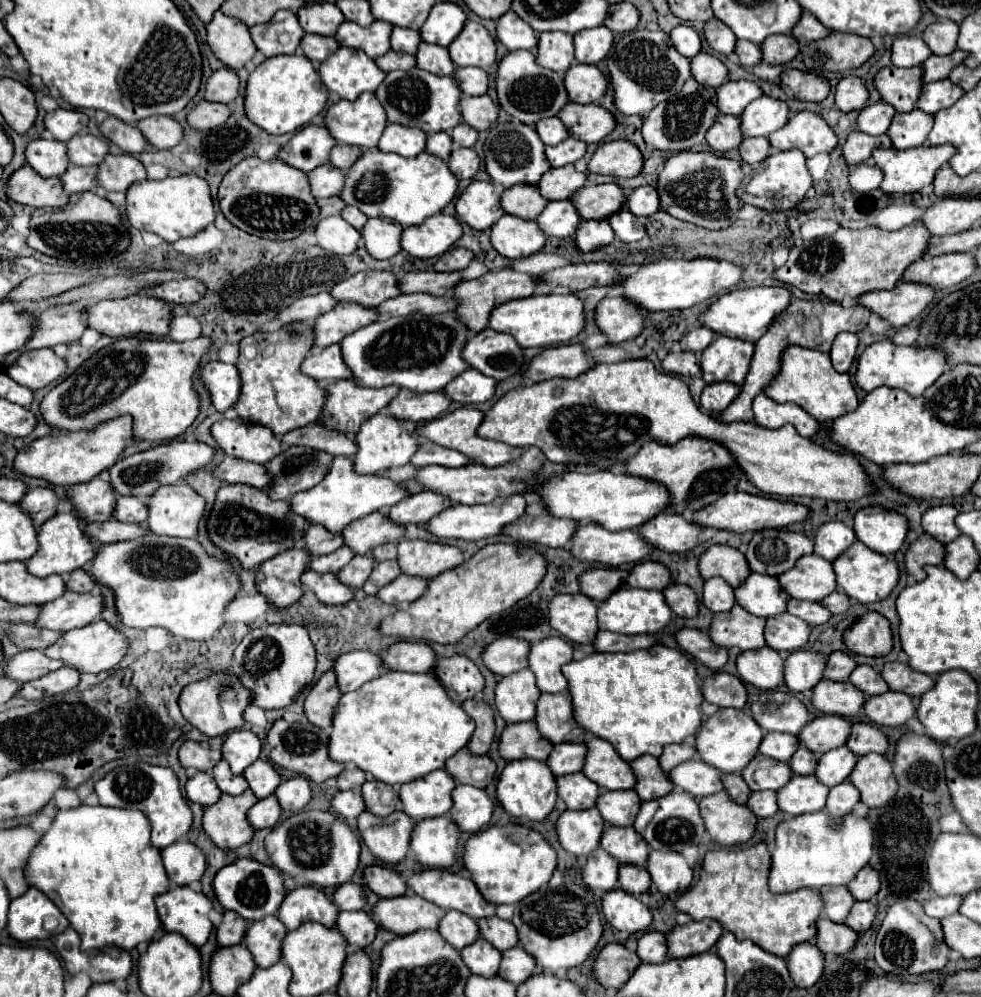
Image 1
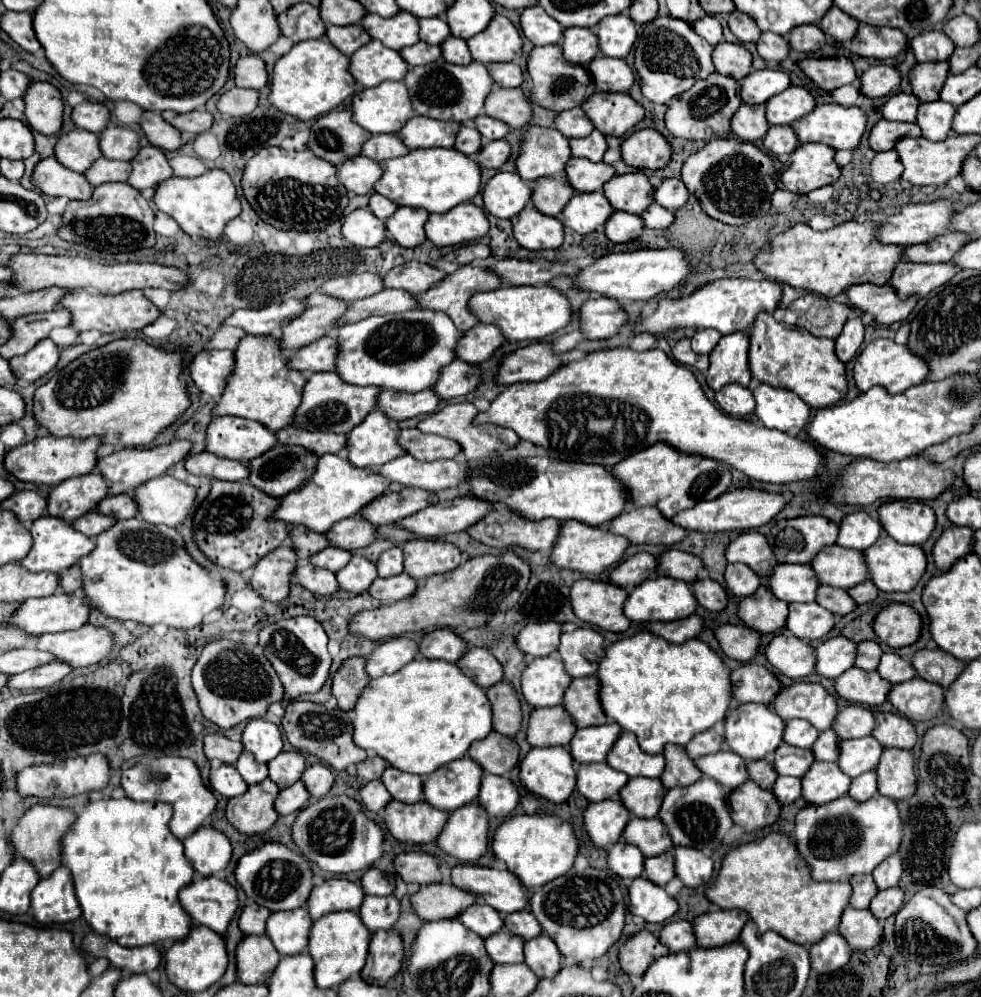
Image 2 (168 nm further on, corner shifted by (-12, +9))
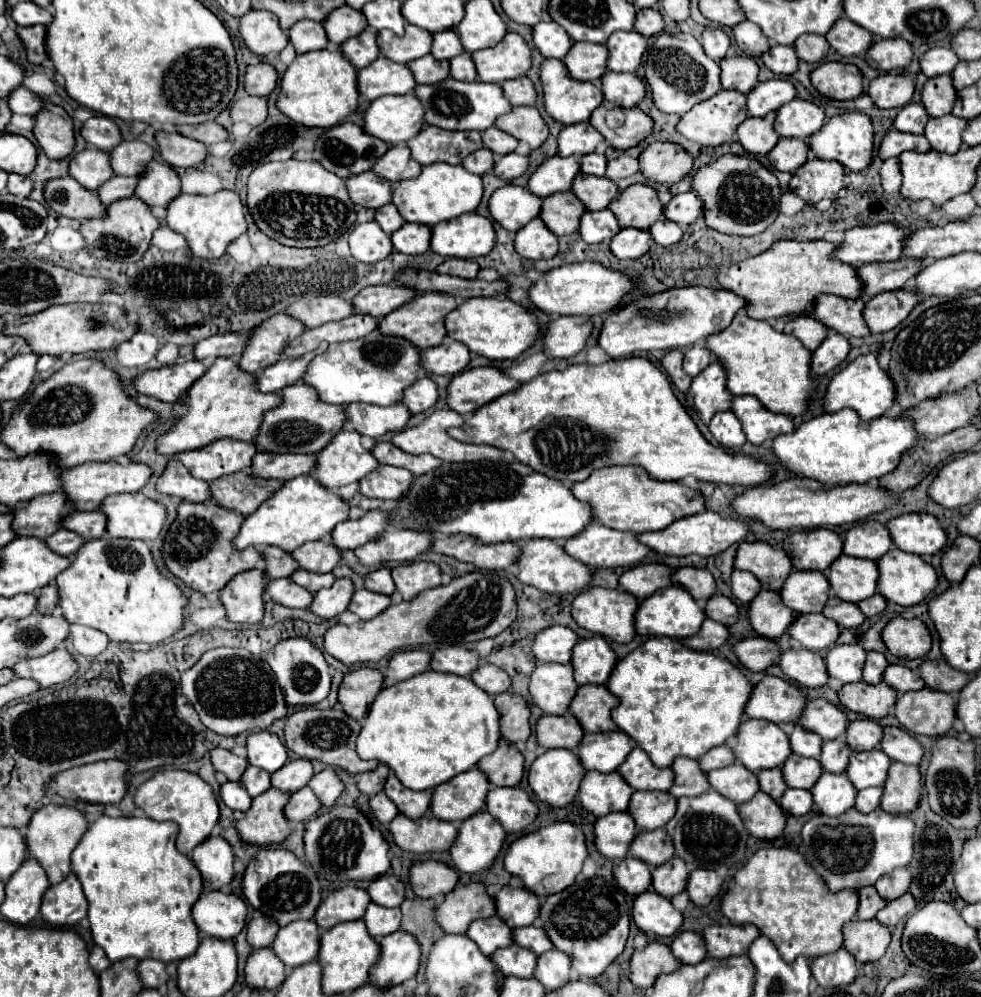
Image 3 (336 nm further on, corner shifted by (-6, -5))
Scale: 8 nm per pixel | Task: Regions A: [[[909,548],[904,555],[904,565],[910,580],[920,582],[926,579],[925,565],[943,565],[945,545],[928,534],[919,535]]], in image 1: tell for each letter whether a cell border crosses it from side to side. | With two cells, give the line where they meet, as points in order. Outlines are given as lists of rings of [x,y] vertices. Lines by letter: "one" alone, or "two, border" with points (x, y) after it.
A: one

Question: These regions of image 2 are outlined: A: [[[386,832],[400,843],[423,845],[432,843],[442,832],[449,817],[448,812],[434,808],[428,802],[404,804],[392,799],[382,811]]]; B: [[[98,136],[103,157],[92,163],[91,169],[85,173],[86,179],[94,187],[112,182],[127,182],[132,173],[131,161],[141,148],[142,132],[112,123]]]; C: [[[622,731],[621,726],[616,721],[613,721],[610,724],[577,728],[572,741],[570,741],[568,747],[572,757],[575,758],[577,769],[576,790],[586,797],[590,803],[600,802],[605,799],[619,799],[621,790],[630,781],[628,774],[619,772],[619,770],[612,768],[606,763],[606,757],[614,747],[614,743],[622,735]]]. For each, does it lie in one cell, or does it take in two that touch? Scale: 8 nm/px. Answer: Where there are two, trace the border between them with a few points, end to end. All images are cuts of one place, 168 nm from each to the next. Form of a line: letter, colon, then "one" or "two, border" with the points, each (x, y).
A: one
B: two, border (103, 157), (117, 159), (130, 161)
C: two, border (605, 761), (579, 762), (576, 764)

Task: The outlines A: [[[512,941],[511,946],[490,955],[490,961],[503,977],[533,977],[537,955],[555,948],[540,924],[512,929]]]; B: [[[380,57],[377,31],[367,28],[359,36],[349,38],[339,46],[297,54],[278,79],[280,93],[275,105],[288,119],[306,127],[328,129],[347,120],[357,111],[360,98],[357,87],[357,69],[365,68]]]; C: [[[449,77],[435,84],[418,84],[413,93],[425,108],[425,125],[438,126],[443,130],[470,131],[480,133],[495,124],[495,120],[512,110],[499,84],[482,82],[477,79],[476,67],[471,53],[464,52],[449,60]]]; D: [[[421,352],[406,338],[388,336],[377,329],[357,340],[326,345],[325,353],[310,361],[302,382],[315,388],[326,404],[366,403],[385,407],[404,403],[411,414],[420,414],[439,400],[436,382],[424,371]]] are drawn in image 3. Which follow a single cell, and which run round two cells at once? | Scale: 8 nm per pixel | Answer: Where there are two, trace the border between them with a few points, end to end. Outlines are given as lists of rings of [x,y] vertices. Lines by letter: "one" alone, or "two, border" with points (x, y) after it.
A: two, border (512, 943), (516, 943), (537, 954)
B: two, border (338, 46), (341, 53), (357, 68)
C: two, border (449, 77), (464, 81), (477, 80)
D: two, border (427, 377), (421, 377), (412, 383), (403, 392), (402, 402)

